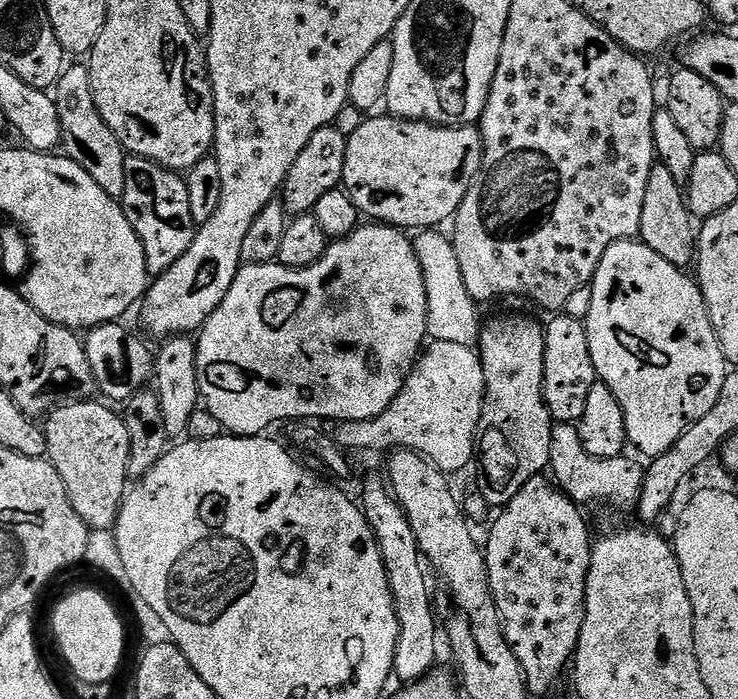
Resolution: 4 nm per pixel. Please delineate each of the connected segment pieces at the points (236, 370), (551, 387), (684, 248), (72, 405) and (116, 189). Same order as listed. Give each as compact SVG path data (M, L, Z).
M375 222L361 223L350 235L343 236L340 240L331 241L324 249L324 255L319 260L315 260L312 264L303 266L289 266L284 262L273 262L270 264L245 264L241 267L240 272L234 278L234 282L230 286L230 290L226 294L226 298L222 298L222 302L218 306L218 310L214 310L214 314L210 314L210 318L199 329L198 339L196 340L196 377L198 378L198 390L200 391L200 399L203 407L207 408L210 414L214 414L214 418L218 418L218 422L222 422L225 433L234 436L259 436L267 433L271 424L283 425L285 422L321 422L320 420L332 420L331 422L343 422L346 420L373 420L378 418L378 414L382 414L394 402L394 398L398 396L404 385L404 377L412 373L412 367L416 365L418 357L421 355L422 349L426 344L428 336L428 307L426 306L426 286L424 285L424 272L420 269L420 263L416 257L416 246L411 239L407 240L405 233L399 228L393 228L390 224L378 224Z
M556 314L544 329L544 405L557 424L575 425L583 416L586 398L598 377L590 358L584 321Z
M659 162L650 170L650 178L646 181L646 198L642 201L642 226L638 239L675 268L687 269L695 261L698 228L692 213L688 211L685 189L681 181L676 180L674 174L670 174L670 170L666 170L666 166Z
M95 399L77 400L52 409L43 421L42 427L46 446L47 459L58 470L62 478L62 486L66 486L66 494L70 498L70 506L87 524L89 529L111 529L120 513L120 504L124 501L124 493L129 487L128 463L130 462L130 434L126 434L123 415L119 411L111 412L109 405L95 404Z
M72 62L65 67L54 89L54 99L58 106L58 118L62 122L60 143L63 155L69 156L106 194L123 197L126 186L126 153L124 147L114 138L114 130L106 126L102 114L98 114L92 83L88 77L88 65L84 62Z

